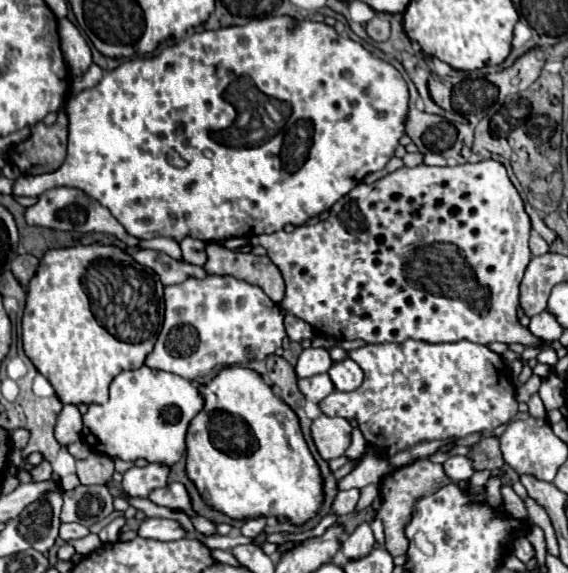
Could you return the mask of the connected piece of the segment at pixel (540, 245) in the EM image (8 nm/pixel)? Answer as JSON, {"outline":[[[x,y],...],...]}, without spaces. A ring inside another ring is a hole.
{"outline":[[[531,231],[529,247],[531,247],[531,253],[533,253],[533,255],[545,255],[545,253],[549,253],[549,245],[547,245],[547,241],[545,241],[537,231]]]}

